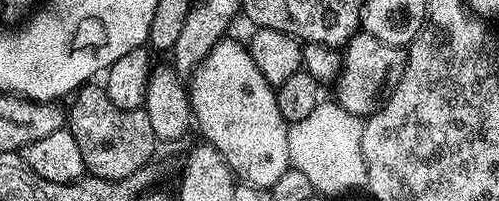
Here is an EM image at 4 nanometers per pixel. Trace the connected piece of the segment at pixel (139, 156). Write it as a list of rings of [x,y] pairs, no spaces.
[[[86,84],[81,87],[72,95],[71,101],[73,104],[69,104],[67,108],[67,129],[71,132],[71,136],[75,136],[75,144],[79,144],[79,152],[83,152],[83,160],[85,161],[85,169],[94,178],[105,178],[108,182],[118,182],[123,180],[127,176],[134,174],[139,168],[150,165],[151,159],[149,158],[153,154],[153,149],[159,146],[155,132],[151,132],[151,120],[147,120],[147,112],[142,108],[140,110],[128,110],[127,108],[115,108],[115,104],[111,104],[109,97],[105,95],[104,89],[97,84]]]

